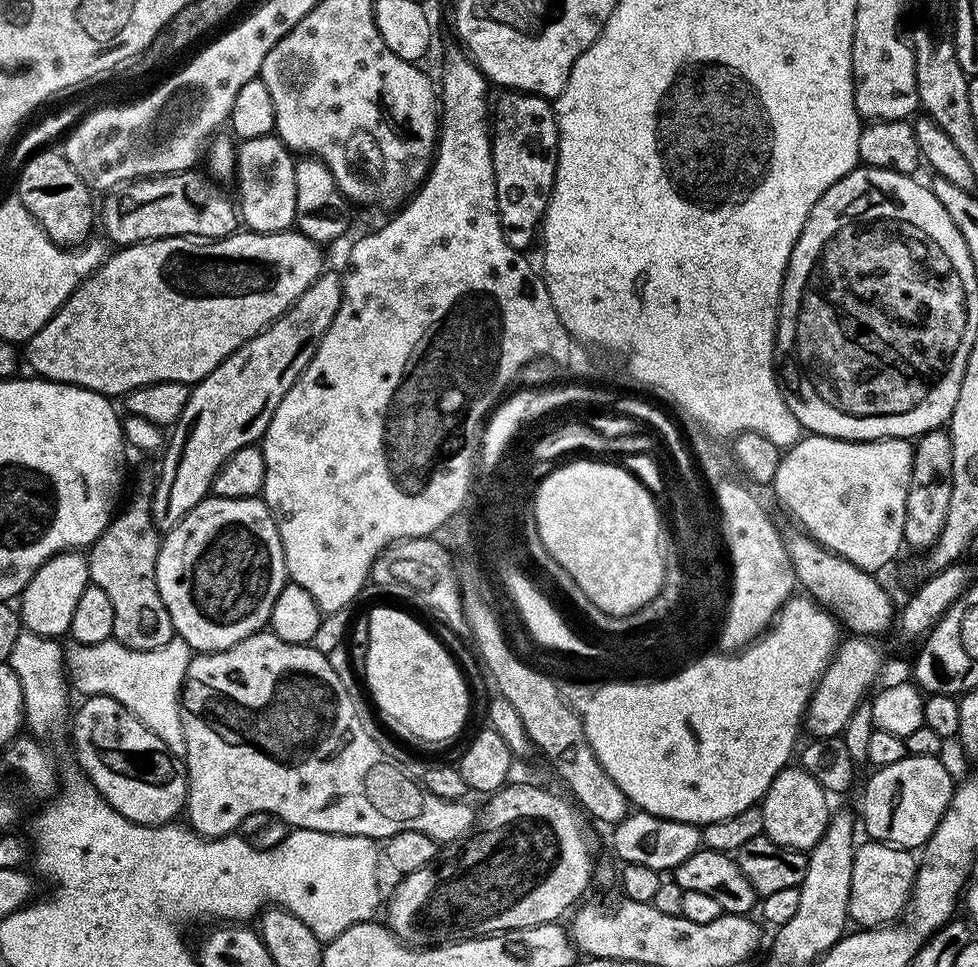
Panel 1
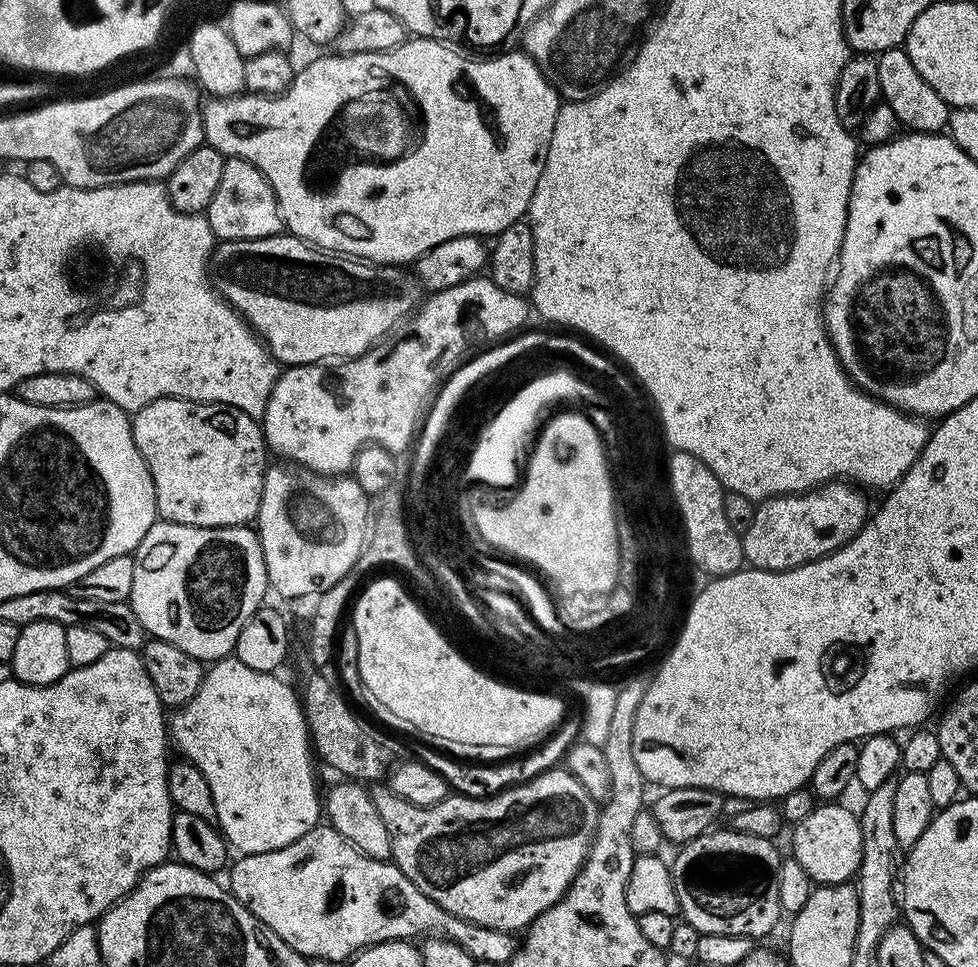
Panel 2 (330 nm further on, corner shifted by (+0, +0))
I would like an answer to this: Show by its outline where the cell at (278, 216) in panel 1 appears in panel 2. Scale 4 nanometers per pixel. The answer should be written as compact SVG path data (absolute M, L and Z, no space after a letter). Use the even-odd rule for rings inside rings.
M242 157L225 159L222 182L214 190L214 198L208 203L206 219L217 241L261 240L267 236L278 236L285 231L284 215L272 189L271 182L261 169Z

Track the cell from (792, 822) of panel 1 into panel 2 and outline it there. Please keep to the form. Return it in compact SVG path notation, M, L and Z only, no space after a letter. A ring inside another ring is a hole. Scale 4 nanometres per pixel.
M840 802L821 803L791 829L791 855L817 885L851 881L862 862L862 830L859 828L857 813L842 805Z

